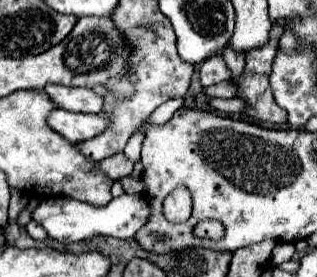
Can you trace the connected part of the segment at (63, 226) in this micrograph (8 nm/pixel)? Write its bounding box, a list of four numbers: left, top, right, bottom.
[33,195,149,243]

